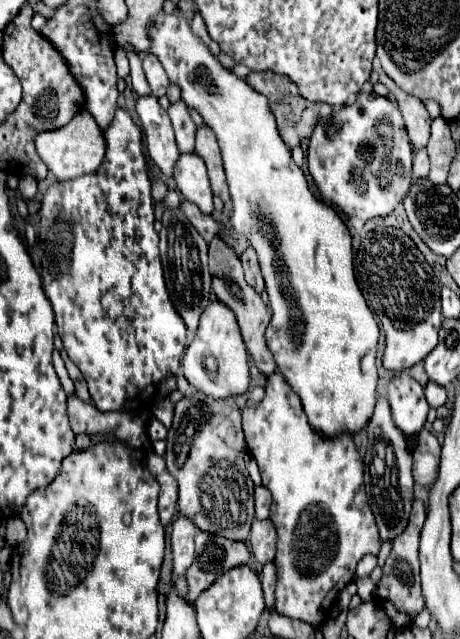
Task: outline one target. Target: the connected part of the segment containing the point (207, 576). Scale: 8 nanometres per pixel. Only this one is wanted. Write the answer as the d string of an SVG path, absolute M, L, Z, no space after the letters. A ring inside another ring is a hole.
M197 532L195 536L195 560L185 572L187 578L187 594L183 596L187 602L195 602L197 596L207 590L219 576L227 570L243 566L249 562L249 548L245 542L227 540L223 536L213 536L207 532Z

